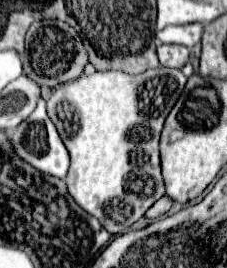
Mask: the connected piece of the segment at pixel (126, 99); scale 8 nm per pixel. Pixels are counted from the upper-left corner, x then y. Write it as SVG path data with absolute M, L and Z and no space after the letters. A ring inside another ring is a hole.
M167 67L149 69L149 73L143 75L97 71L61 85L49 101L49 115L71 155L71 169L65 179L69 195L89 215L95 215L113 235L125 233L125 229L139 221L147 209L165 195L159 137L167 113L177 103L185 83L187 77L179 69ZM147 79L147 107L141 111L139 95ZM63 103L71 105L75 123L61 119L55 107Z

